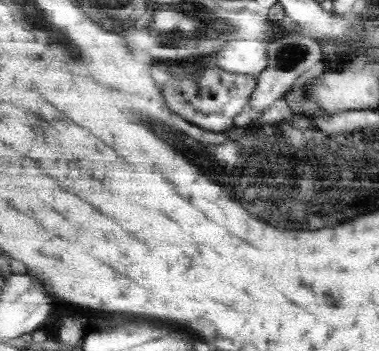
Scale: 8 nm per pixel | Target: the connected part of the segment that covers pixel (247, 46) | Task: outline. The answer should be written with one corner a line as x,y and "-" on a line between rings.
232,41
215,60
226,71
258,78
269,64
268,46
264,41

